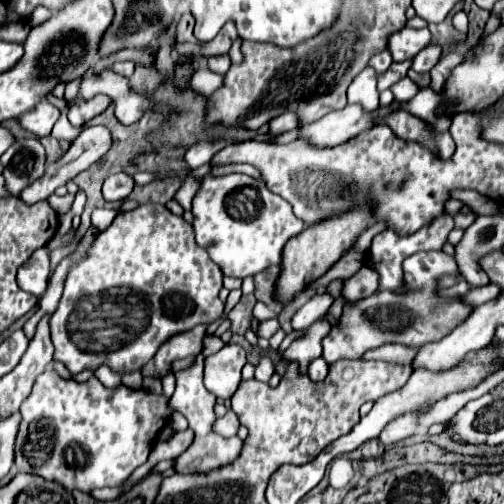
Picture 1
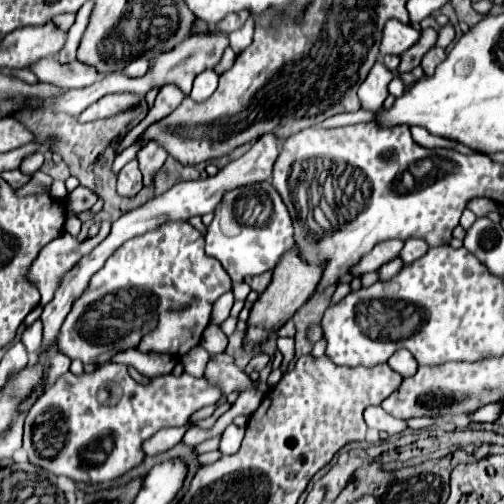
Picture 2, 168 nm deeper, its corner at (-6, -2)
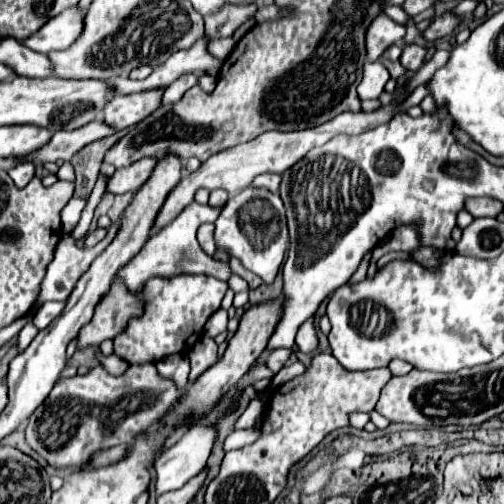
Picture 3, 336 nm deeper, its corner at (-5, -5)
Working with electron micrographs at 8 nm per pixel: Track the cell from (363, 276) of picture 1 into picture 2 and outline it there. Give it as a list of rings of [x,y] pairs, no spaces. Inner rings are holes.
[[[394,258],[394,260],[390,260],[388,264],[384,264],[378,272],[380,272],[380,280],[390,280],[392,276],[396,276],[398,272],[400,272],[400,268],[402,268],[402,258]]]

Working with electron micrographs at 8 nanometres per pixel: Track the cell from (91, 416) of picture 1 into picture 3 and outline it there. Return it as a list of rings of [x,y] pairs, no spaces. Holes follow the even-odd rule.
[[[143,363],[143,365],[131,365],[123,375],[115,377],[107,373],[101,365],[93,367],[87,375],[75,375],[75,377],[63,377],[55,383],[51,389],[49,397],[35,409],[35,413],[29,417],[27,429],[25,429],[25,439],[27,445],[43,457],[51,467],[63,469],[83,469],[89,465],[91,457],[97,451],[111,449],[121,443],[133,443],[133,439],[147,429],[155,427],[159,421],[163,421],[169,411],[183,399],[185,389],[179,389],[175,381],[165,379],[157,373],[153,363]]]

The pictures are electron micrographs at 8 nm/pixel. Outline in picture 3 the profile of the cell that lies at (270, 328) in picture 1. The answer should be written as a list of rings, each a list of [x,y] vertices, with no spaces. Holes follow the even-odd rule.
[[[313,319],[305,321],[295,337],[295,343],[299,345],[299,349],[303,353],[311,353],[317,347],[317,335],[315,335],[315,327],[313,327]]]

